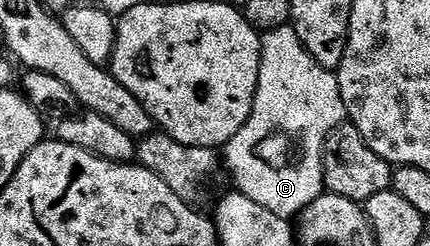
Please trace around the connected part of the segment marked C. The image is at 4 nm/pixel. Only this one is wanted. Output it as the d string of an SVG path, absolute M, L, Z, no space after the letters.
M291 24L263 34L260 39L258 87L248 122L222 149L222 161L227 172L228 169L232 172L232 181L236 184L233 185L235 192L254 199L258 207L266 207L266 211L274 211L274 215L285 219L295 218L326 191L324 144L331 133L338 126L345 124L345 121L344 100L340 94L336 73L322 67L313 59L310 51L306 51L302 39L298 39L296 30Z

